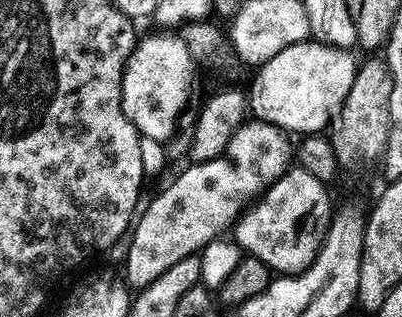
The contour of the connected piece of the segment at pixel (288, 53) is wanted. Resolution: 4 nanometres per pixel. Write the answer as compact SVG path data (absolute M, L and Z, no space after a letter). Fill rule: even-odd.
M308 40L298 42L289 48L281 48L273 60L269 60L264 66L258 67L255 83L249 89L249 110L260 121L273 123L283 130L298 136L318 135L326 131L327 125L332 125L332 116L338 115L343 106L345 96L349 96L349 88L353 88L353 76L357 69L357 58L350 54L350 49L342 45L330 45L326 42Z

